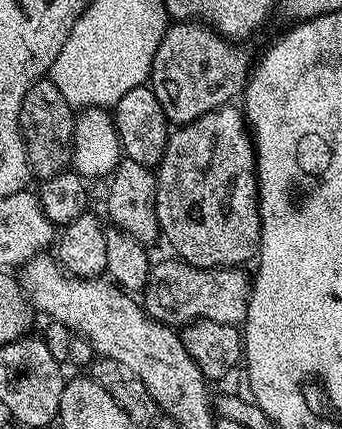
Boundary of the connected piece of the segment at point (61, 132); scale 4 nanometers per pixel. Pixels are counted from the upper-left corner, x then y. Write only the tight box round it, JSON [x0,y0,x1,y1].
[20,77,76,180]

